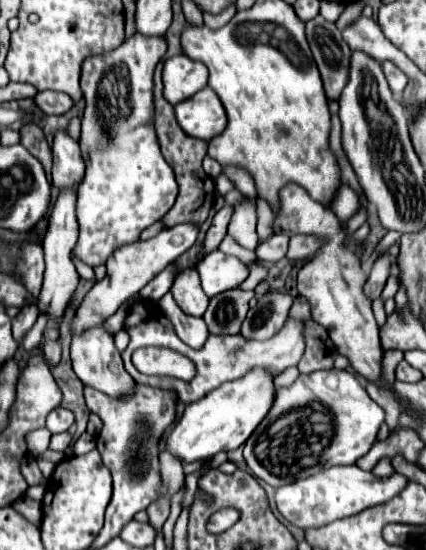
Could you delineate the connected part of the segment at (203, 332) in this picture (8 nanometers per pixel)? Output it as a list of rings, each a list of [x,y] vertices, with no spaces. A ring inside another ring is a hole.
[[[165,294],[161,300],[159,300],[159,308],[161,312],[171,320],[177,336],[189,344],[191,348],[203,348],[205,340],[207,340],[207,324],[203,322],[203,318],[193,318],[193,316],[187,316],[173,300],[171,294]]]

